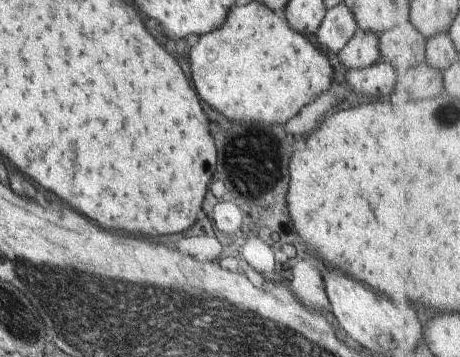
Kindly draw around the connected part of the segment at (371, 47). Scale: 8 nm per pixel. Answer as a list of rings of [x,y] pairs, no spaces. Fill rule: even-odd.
[[[357,28],[355,36],[339,50],[340,64],[349,70],[367,68],[381,58],[379,51],[379,35],[369,30]]]

